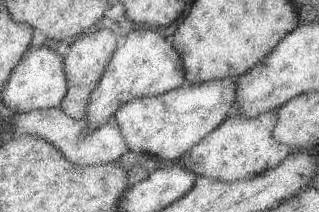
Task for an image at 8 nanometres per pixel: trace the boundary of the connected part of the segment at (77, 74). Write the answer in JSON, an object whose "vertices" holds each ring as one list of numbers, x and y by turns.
{"vertices":[[109,24,107,27,99,29,93,33,88,33,78,37,76,41,69,46,69,52,64,57,65,70,67,73,69,92,66,99,60,104,60,107,69,116,75,120,87,119,87,106,95,88,99,86,103,75,106,74,107,66,111,64,115,51,121,44,121,37,115,34,113,27]]}

